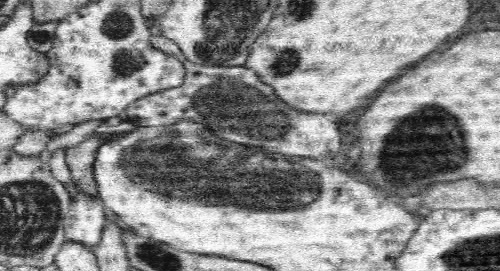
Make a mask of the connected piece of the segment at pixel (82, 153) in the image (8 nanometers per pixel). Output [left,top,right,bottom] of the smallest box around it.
[65,133,102,196]

